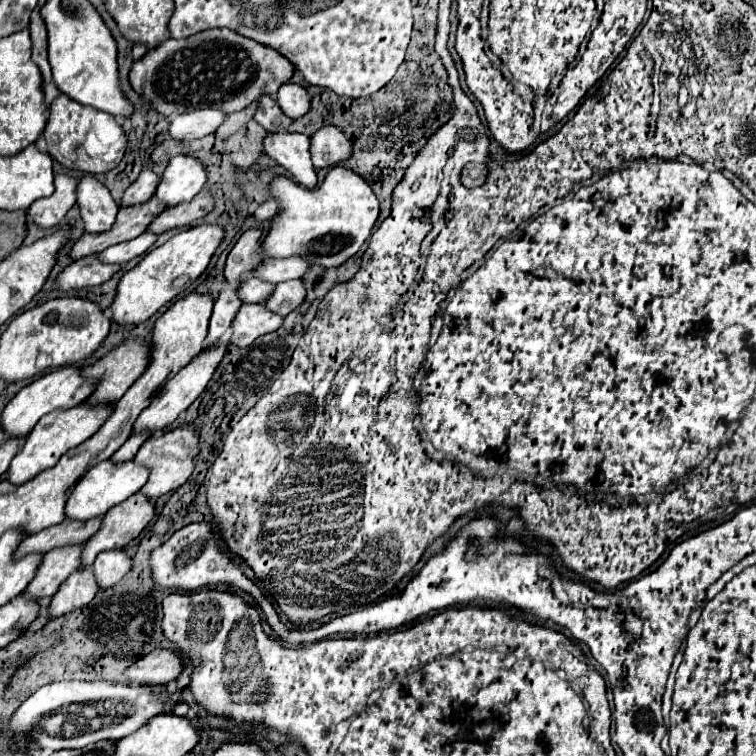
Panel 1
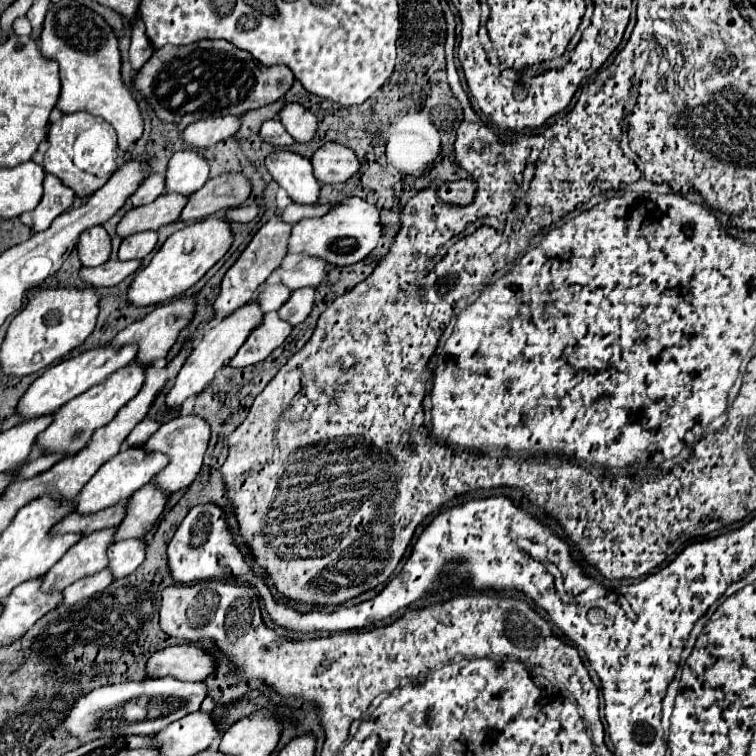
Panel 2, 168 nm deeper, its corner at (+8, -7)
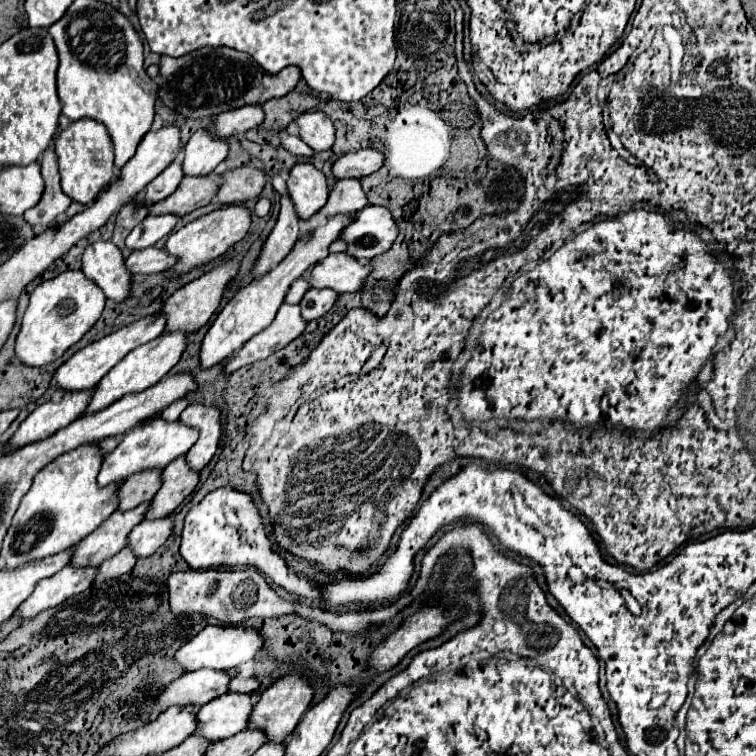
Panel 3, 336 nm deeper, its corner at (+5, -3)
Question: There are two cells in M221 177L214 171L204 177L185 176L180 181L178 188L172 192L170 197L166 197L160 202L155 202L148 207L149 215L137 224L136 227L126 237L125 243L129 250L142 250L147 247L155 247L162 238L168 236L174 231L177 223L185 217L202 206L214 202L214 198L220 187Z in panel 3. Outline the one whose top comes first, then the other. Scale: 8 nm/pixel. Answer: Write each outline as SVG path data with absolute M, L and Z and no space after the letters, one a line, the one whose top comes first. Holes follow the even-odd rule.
M215 171L204 177L184 175L170 197L148 207L149 215L173 214L182 219L194 210L214 202L220 183L221 177Z
M173 214L148 215L126 237L126 247L131 251L155 247L162 238L174 231L180 220L181 218Z

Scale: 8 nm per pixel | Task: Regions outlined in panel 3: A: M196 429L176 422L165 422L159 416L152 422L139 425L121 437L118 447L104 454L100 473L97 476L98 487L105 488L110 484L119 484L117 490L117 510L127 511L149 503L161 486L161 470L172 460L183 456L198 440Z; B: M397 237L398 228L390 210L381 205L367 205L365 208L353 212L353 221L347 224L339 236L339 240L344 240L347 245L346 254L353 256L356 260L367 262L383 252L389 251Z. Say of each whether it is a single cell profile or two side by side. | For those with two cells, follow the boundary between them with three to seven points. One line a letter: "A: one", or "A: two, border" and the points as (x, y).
A: two, border (160, 471), (156, 468), (139, 471), (130, 475), (119, 485)
B: one

